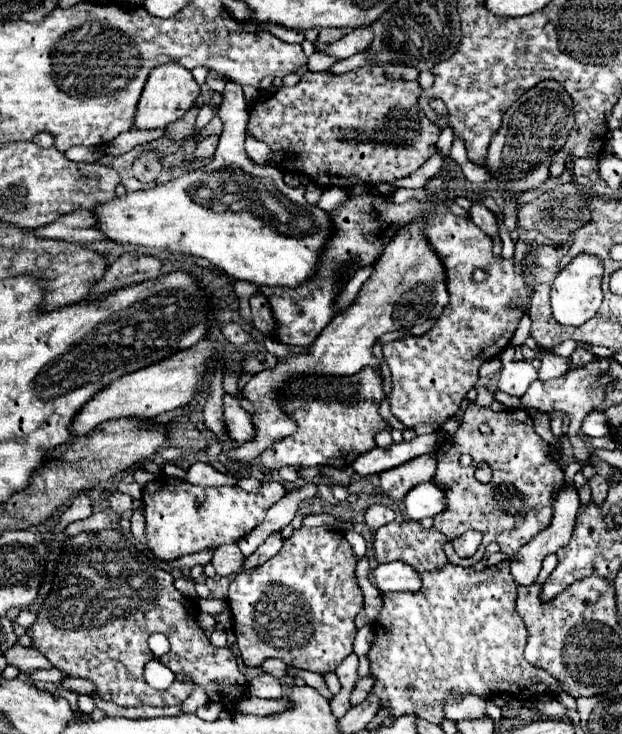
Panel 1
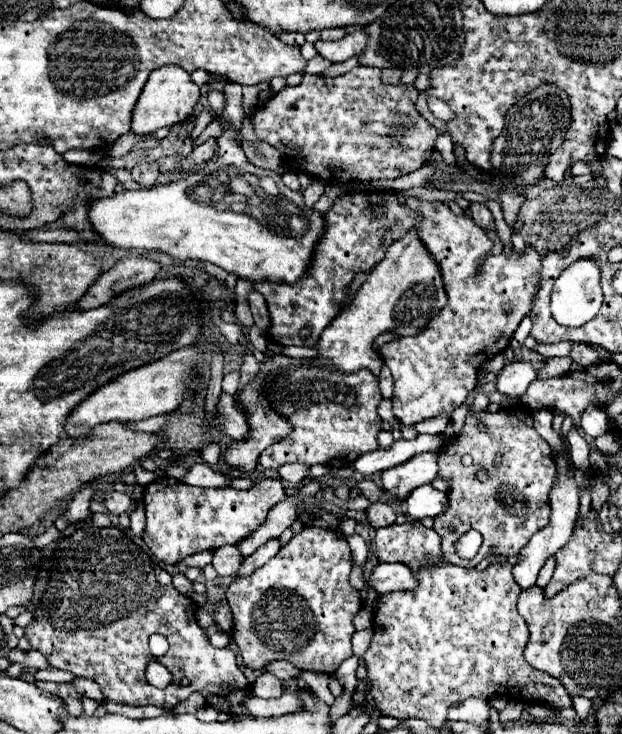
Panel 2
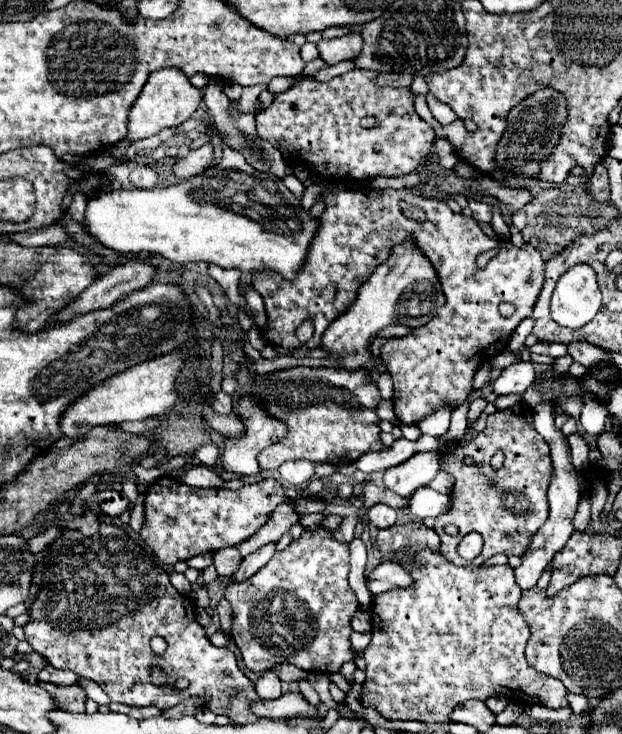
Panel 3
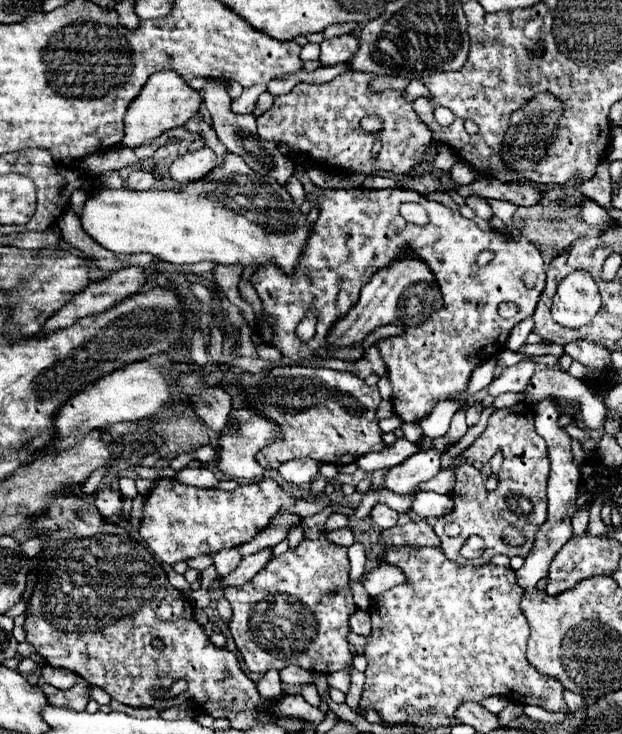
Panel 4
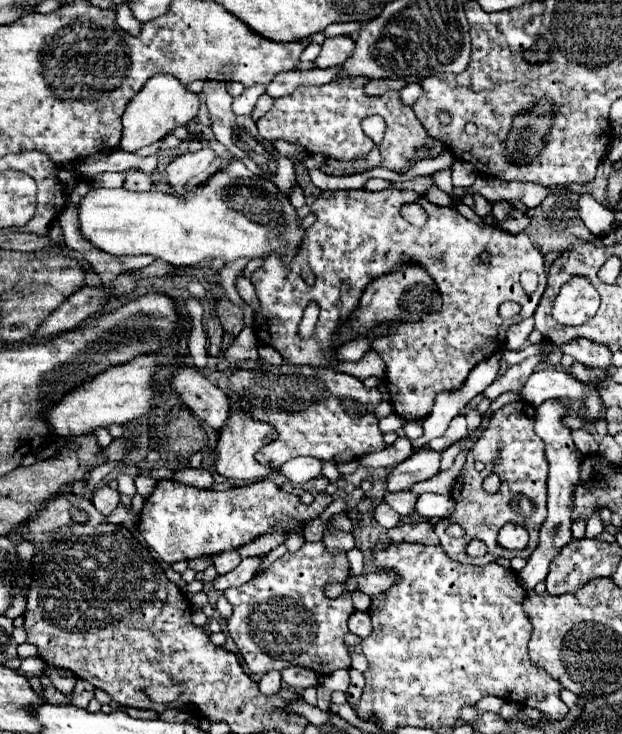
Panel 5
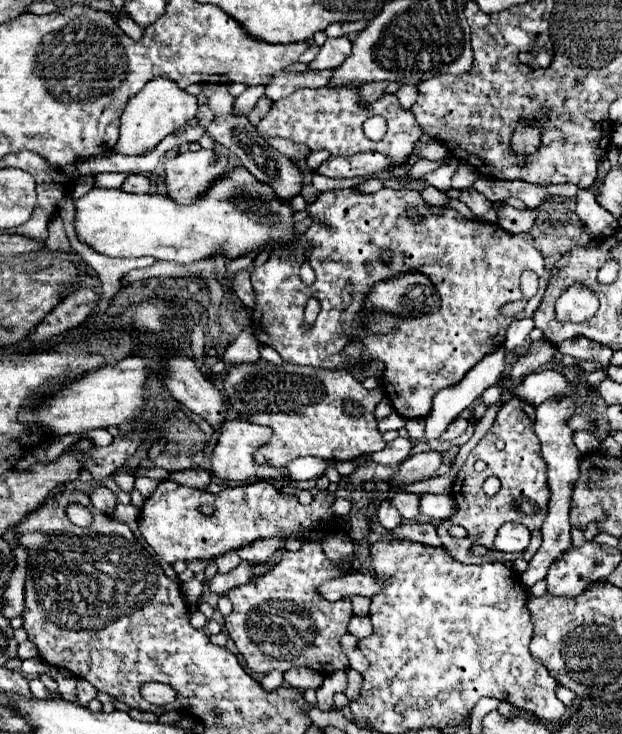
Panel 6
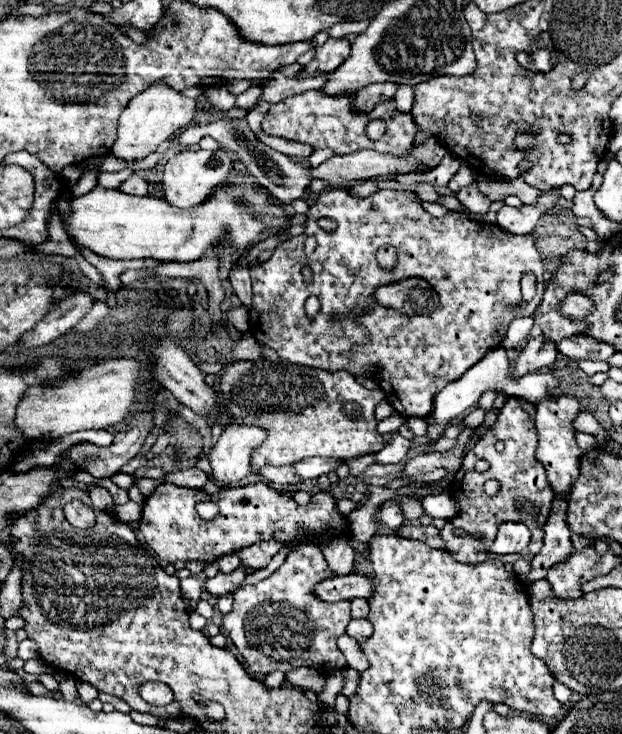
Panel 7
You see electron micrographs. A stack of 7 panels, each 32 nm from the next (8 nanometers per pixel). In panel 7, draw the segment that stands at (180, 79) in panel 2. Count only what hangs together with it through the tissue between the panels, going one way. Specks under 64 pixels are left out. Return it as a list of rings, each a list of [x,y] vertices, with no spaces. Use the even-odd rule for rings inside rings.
[[[150,84],[140,96],[134,96],[128,106],[124,108],[118,124],[118,140],[112,146],[112,154],[124,160],[132,158],[144,158],[152,154],[160,142],[174,136],[180,128],[188,126],[194,120],[196,114],[196,100],[184,96],[182,92],[176,92],[174,88],[168,88],[160,84]]]

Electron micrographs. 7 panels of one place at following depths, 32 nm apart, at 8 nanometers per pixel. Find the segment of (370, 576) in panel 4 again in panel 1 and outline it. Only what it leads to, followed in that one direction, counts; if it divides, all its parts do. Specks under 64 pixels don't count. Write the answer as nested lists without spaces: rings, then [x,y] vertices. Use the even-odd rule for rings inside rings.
[[[400,560],[380,564],[376,570],[372,570],[372,576],[376,578],[374,582],[382,592],[390,592],[390,590],[420,592],[420,588],[422,588],[420,572]]]

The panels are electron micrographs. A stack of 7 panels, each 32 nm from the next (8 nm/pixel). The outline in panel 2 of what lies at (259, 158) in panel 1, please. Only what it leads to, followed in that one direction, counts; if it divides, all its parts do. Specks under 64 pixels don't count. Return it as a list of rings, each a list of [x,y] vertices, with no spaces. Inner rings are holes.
[[[246,116],[244,120],[244,126],[242,126],[242,148],[246,152],[246,158],[260,166],[260,168],[268,168],[268,170],[276,170],[276,172],[284,172],[280,160],[278,160],[278,152],[276,148],[272,148],[268,142],[264,140],[258,140],[254,130],[252,130],[252,124],[250,124],[250,116]]]

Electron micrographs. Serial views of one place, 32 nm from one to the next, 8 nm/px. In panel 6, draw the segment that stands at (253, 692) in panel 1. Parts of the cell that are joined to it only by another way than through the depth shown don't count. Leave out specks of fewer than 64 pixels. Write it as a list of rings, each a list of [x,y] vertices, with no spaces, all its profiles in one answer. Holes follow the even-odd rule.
[[[268,672],[268,674],[262,678],[260,686],[264,686],[266,692],[272,692],[272,690],[276,690],[276,688],[282,686],[282,680],[284,680],[284,678],[282,678],[280,672]]]

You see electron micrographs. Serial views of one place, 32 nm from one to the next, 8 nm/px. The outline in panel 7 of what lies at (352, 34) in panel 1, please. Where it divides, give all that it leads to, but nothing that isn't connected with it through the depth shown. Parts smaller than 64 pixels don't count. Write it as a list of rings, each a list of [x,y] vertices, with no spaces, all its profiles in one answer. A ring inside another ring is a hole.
[[[328,38],[324,46],[316,50],[316,56],[310,64],[306,64],[306,74],[332,72],[350,56],[350,42],[346,38]]]

